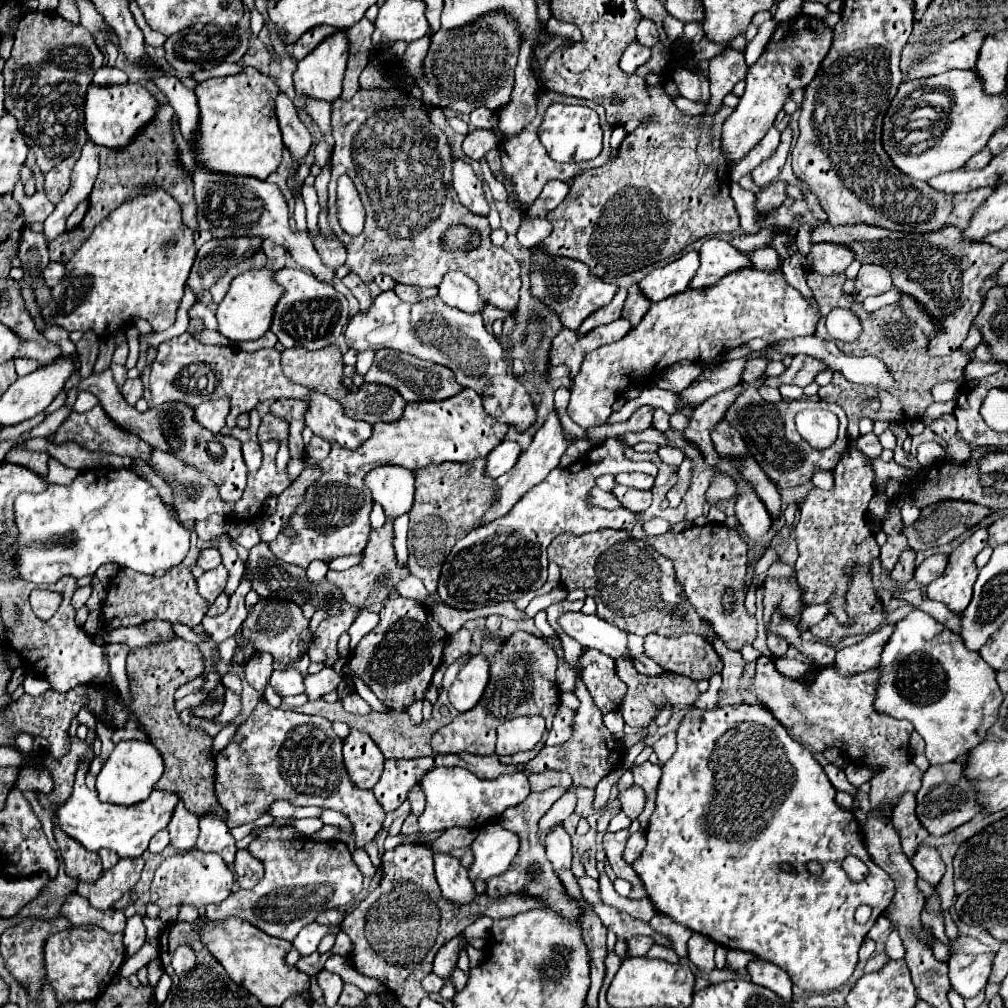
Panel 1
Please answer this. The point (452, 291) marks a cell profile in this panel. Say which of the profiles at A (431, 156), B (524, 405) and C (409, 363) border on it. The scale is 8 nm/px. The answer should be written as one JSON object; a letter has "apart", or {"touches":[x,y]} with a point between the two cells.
{"A":{"touches":[470,278]},"B":{"touches":[457,308]},"C":"apart"}

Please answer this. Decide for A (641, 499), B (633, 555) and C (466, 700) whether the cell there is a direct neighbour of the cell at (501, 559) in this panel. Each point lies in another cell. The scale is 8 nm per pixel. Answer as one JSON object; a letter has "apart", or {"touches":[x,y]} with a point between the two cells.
{"A":{"touches":[630,510]},"B":{"touches":[581,535]},"C":"apart"}

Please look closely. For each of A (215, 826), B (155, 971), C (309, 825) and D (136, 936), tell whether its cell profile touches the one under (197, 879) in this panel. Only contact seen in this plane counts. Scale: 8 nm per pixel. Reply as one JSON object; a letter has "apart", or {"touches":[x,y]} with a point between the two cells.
{"A":{"touches":[217,855]},"B":"apart","C":"apart","D":"apart"}

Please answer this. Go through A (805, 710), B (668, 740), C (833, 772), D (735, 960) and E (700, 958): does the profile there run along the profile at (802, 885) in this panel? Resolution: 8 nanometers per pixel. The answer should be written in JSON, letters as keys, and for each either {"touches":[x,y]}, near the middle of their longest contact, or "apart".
{"A":{"touches":[777,719]},"B":{"touches":[673,752]},"C":{"touches":[829,779]},"D":{"touches":[743,950]},"E":{"touches":[705,935]}}

